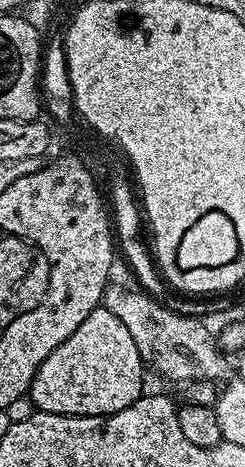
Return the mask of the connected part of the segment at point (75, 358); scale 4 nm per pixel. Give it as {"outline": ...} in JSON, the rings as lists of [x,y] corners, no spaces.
{"outline":[[[97,307],[76,326],[76,330],[36,370],[36,378],[32,378],[28,400],[39,412],[64,414],[65,416],[111,416],[128,406],[132,406],[144,394],[142,388],[142,355],[136,350],[136,342],[132,342],[132,334],[128,334],[128,326],[116,318],[104,307]]]}

